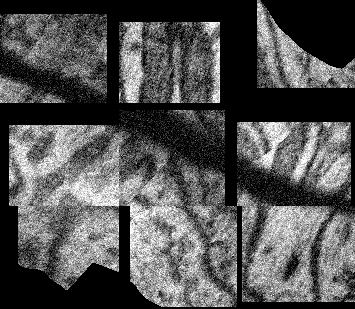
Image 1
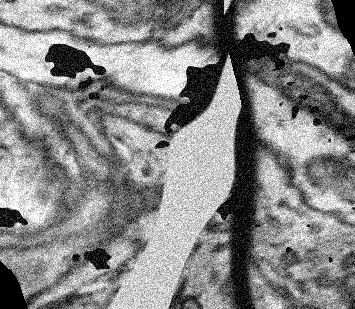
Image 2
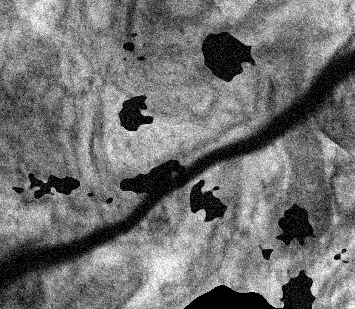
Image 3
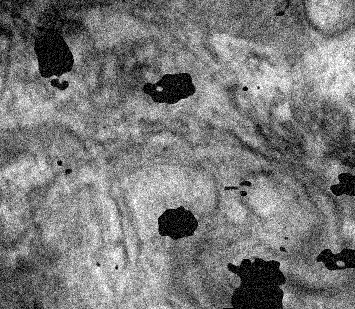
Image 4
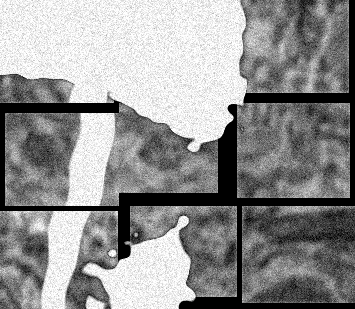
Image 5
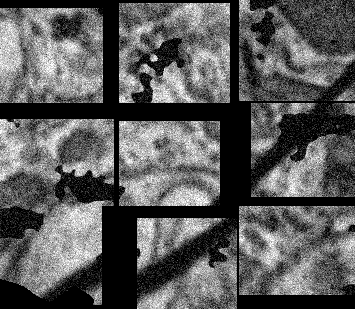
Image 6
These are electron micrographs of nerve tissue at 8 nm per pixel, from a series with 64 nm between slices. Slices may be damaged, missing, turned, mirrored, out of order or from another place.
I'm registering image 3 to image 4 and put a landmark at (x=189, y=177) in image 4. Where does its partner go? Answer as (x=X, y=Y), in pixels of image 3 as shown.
(x=170, y=138)

